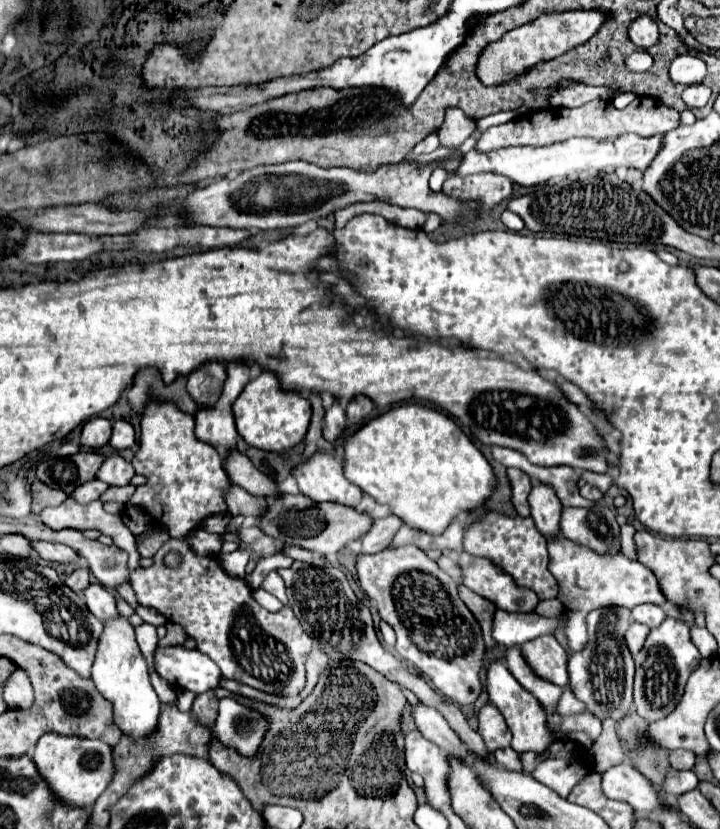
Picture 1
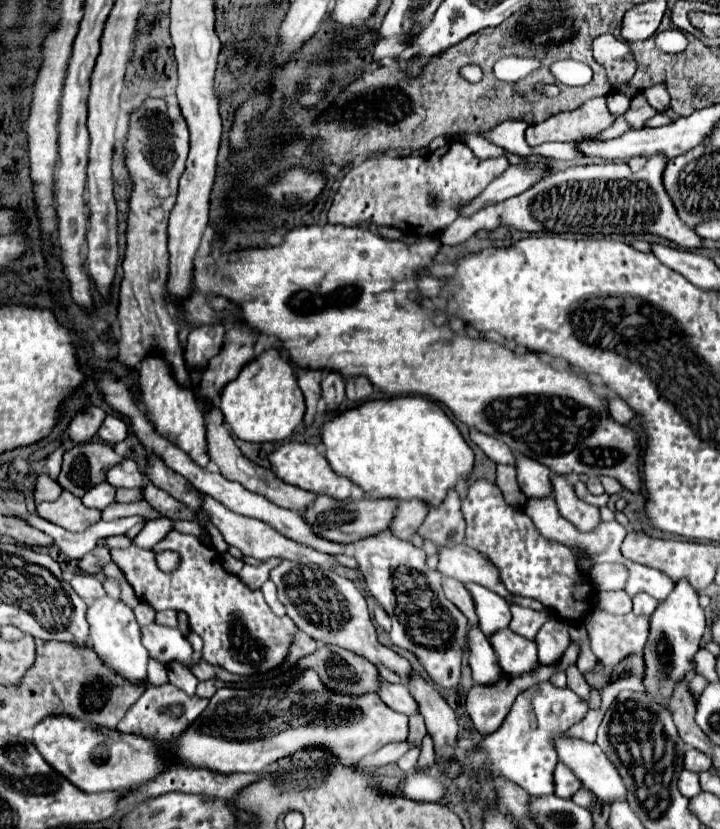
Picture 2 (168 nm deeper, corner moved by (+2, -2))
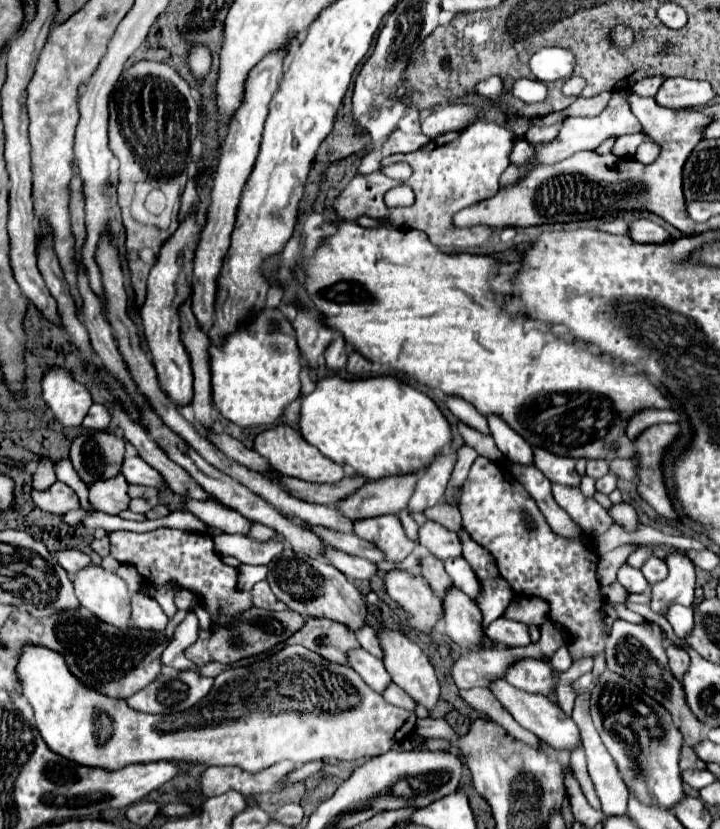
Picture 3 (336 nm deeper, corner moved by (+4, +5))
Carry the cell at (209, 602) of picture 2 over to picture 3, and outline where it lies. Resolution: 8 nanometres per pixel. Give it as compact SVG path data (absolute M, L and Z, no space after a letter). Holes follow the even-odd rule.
M155 529L147 533L131 533L131 531L113 531L111 539L111 555L119 563L135 565L145 581L151 585L177 583L189 591L195 591L201 597L201 603L211 615L211 621L227 623L233 615L249 609L251 593L237 589L237 569L229 567L221 561L221 557L213 549L213 539L209 533L193 533L181 529Z

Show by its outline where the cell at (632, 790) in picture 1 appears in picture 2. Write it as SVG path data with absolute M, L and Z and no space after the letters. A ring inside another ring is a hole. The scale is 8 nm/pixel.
M565 734L555 736L555 746L559 760L565 762L583 782L585 788L589 788L599 800L603 802L617 802L625 800L625 784L609 764L609 758L597 744L587 744L583 740L571 740L565 738Z

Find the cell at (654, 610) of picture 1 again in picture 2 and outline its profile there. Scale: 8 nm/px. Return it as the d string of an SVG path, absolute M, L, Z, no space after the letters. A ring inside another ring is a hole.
M637 594L637 596L633 598L633 612L651 616L651 612L653 612L653 608L657 608L657 604L659 604L659 602L657 602L655 598L651 598L649 594Z

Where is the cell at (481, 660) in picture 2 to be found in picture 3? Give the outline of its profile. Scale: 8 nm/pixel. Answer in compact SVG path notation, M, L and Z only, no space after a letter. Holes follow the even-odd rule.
M449 589L443 595L443 621L445 633L459 643L459 647L481 647L481 611L479 607L459 589Z

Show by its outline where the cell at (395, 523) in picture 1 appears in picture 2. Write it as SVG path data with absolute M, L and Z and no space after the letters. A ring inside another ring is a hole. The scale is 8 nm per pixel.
M409 500L409 502L401 502L395 510L395 516L389 524L389 532L393 536L397 536L399 540L411 540L419 528L419 524L423 522L425 514L429 512L427 504L421 500Z

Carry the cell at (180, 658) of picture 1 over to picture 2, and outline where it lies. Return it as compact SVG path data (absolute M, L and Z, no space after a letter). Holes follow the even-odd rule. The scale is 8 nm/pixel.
M151 624L141 628L143 634L143 646L149 650L149 656L163 666L171 662L181 662L187 668L193 668L195 654L187 638L177 628L167 628L159 624Z

